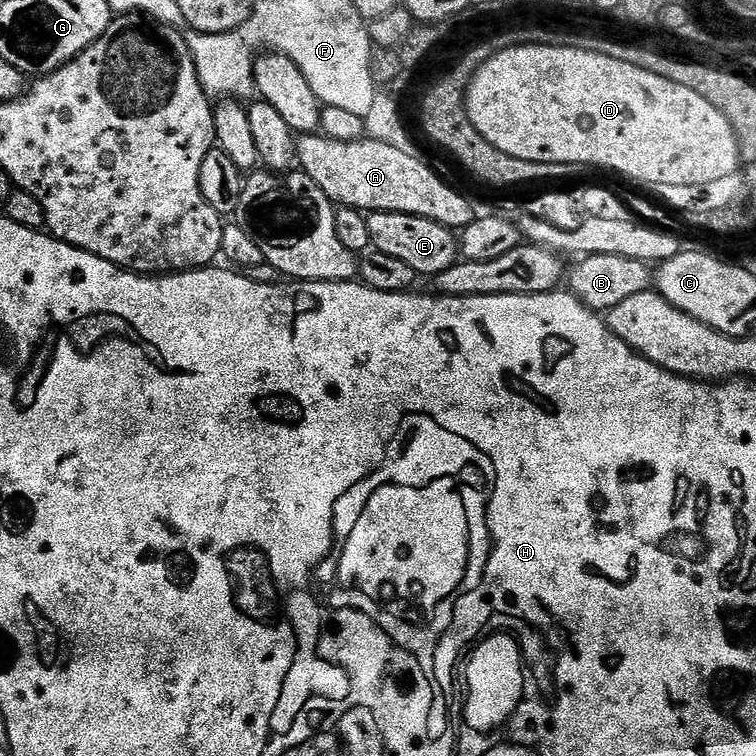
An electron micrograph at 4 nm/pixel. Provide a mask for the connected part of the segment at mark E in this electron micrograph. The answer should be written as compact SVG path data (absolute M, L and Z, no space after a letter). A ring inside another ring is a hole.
M373 212L366 220L371 247L381 256L404 262L410 271L431 278L454 262L454 232L433 220L397 212Z

